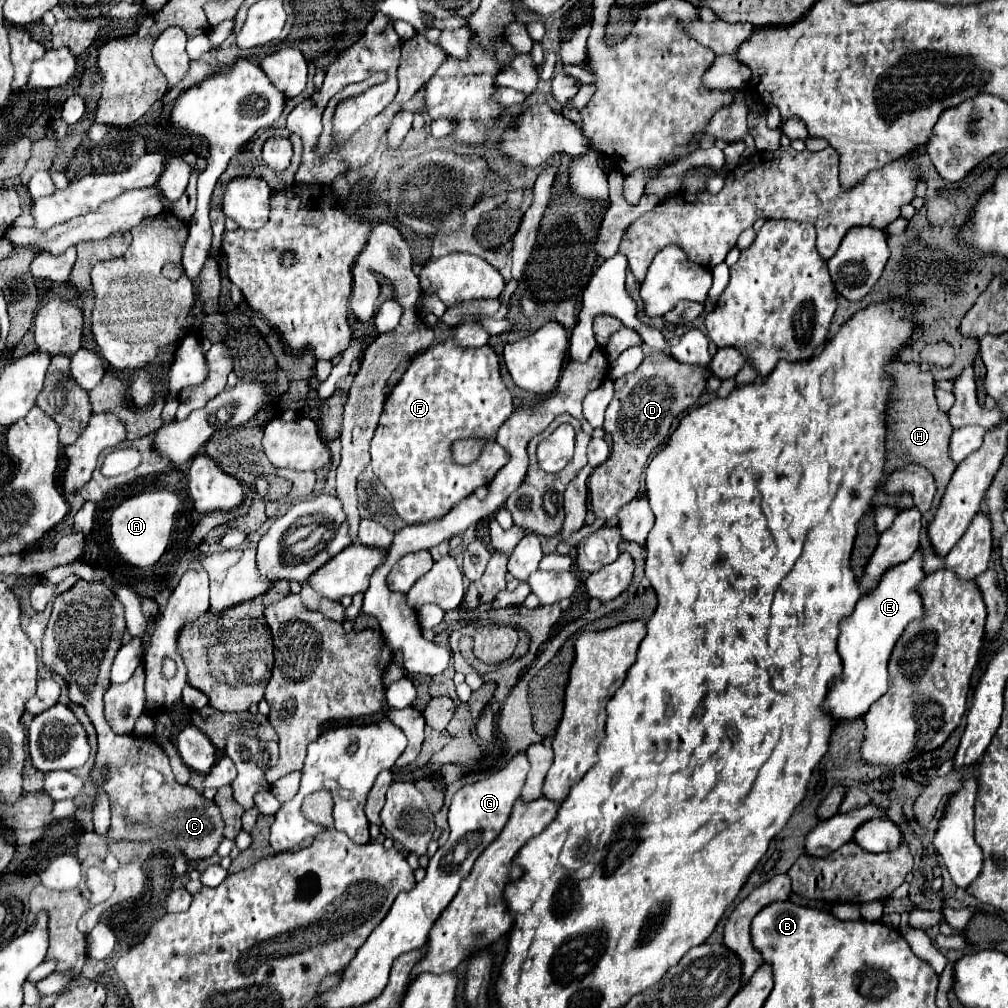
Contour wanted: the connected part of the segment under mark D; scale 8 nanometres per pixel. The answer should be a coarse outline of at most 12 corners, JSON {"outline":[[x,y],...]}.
{"outline":[[645,355],[615,379],[611,455],[589,477],[609,519],[637,497],[647,459],[697,403],[705,367]]}

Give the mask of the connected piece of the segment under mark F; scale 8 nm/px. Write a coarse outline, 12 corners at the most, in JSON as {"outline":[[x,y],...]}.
{"outline":[[453,335],[387,397],[373,473],[409,525],[441,519],[509,461],[451,443],[513,413],[491,345]]}

